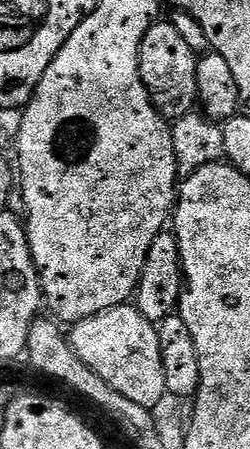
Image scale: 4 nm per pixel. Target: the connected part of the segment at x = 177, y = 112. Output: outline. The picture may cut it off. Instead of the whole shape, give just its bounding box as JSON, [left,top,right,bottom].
[139,21,199,121]

